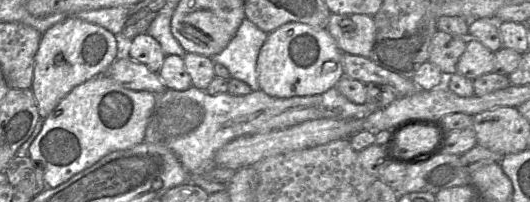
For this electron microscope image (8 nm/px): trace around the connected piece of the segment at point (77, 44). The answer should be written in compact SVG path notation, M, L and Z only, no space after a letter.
M69 16L47 29L34 56L31 91L43 120L74 87L106 72L116 60L117 36L105 28Z

